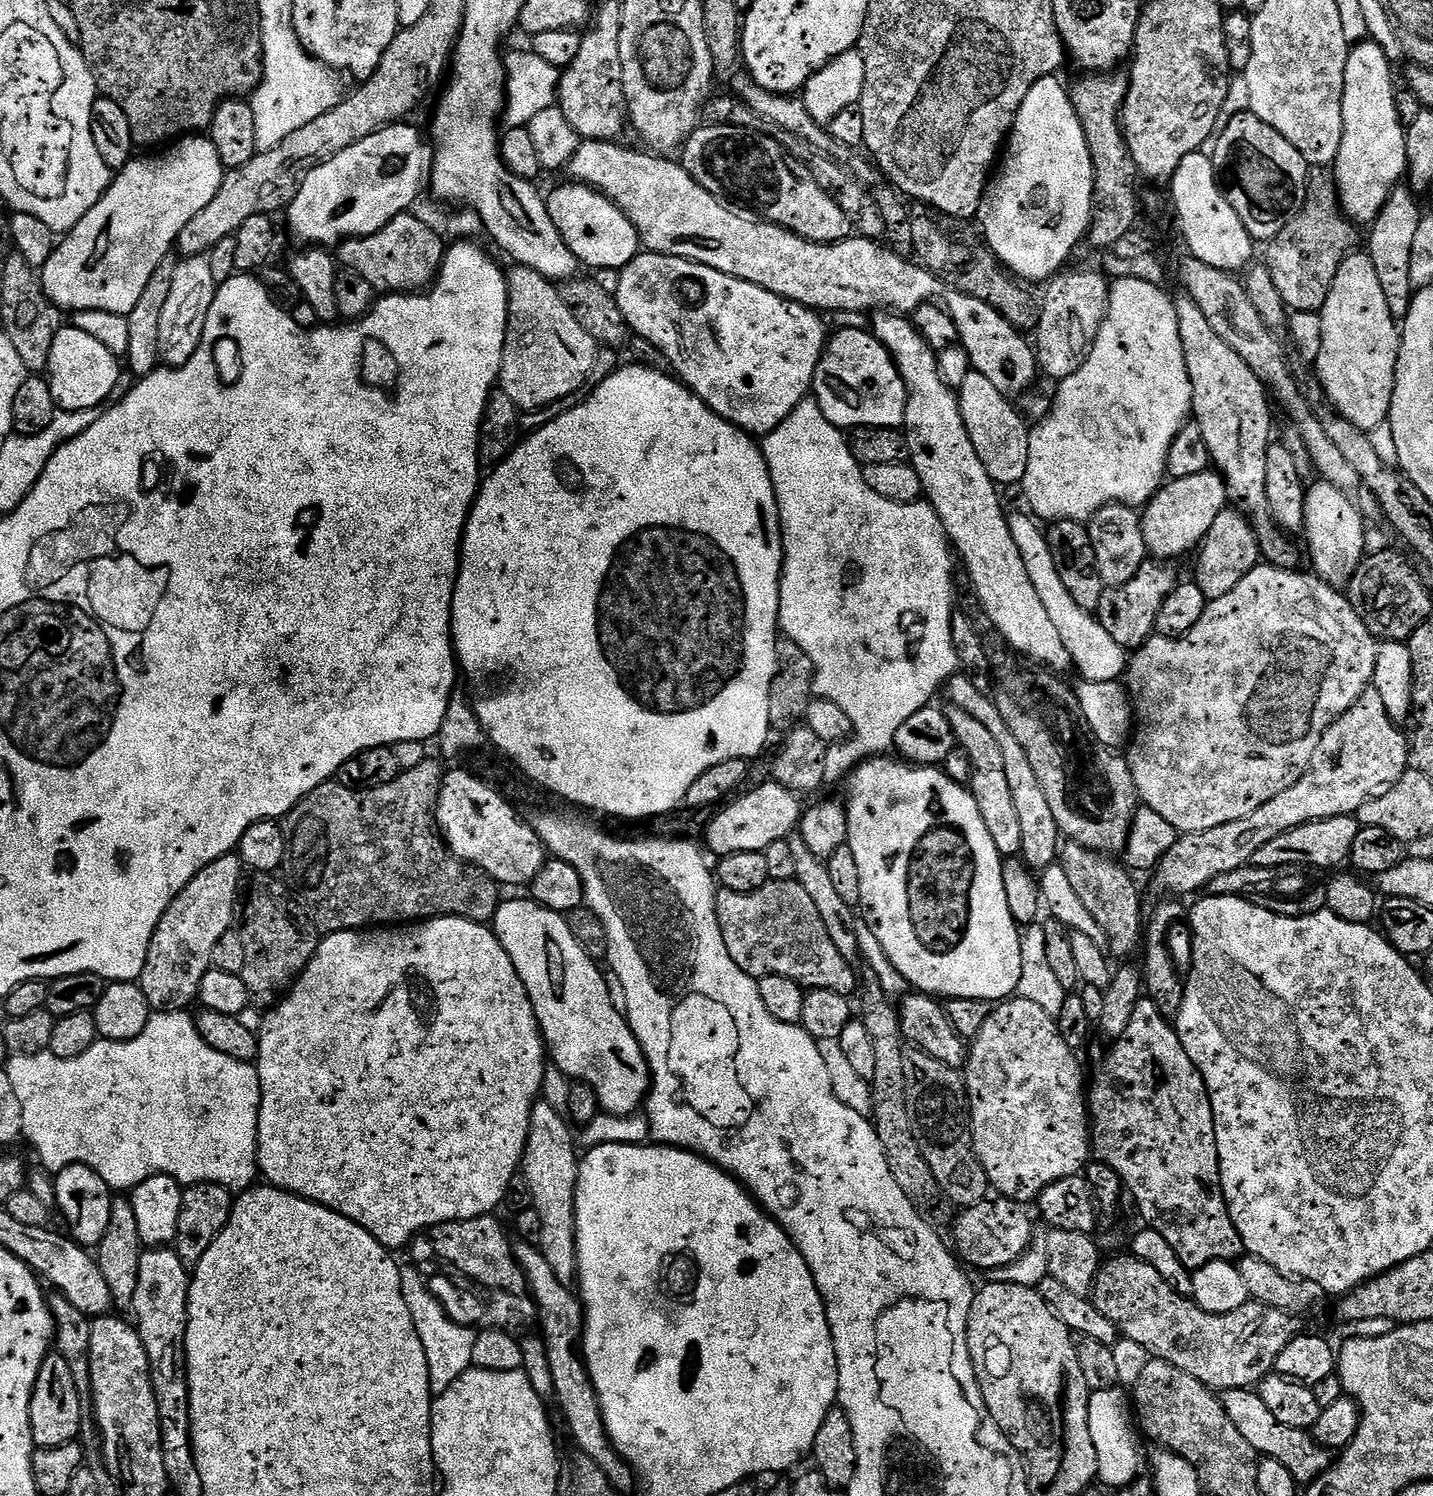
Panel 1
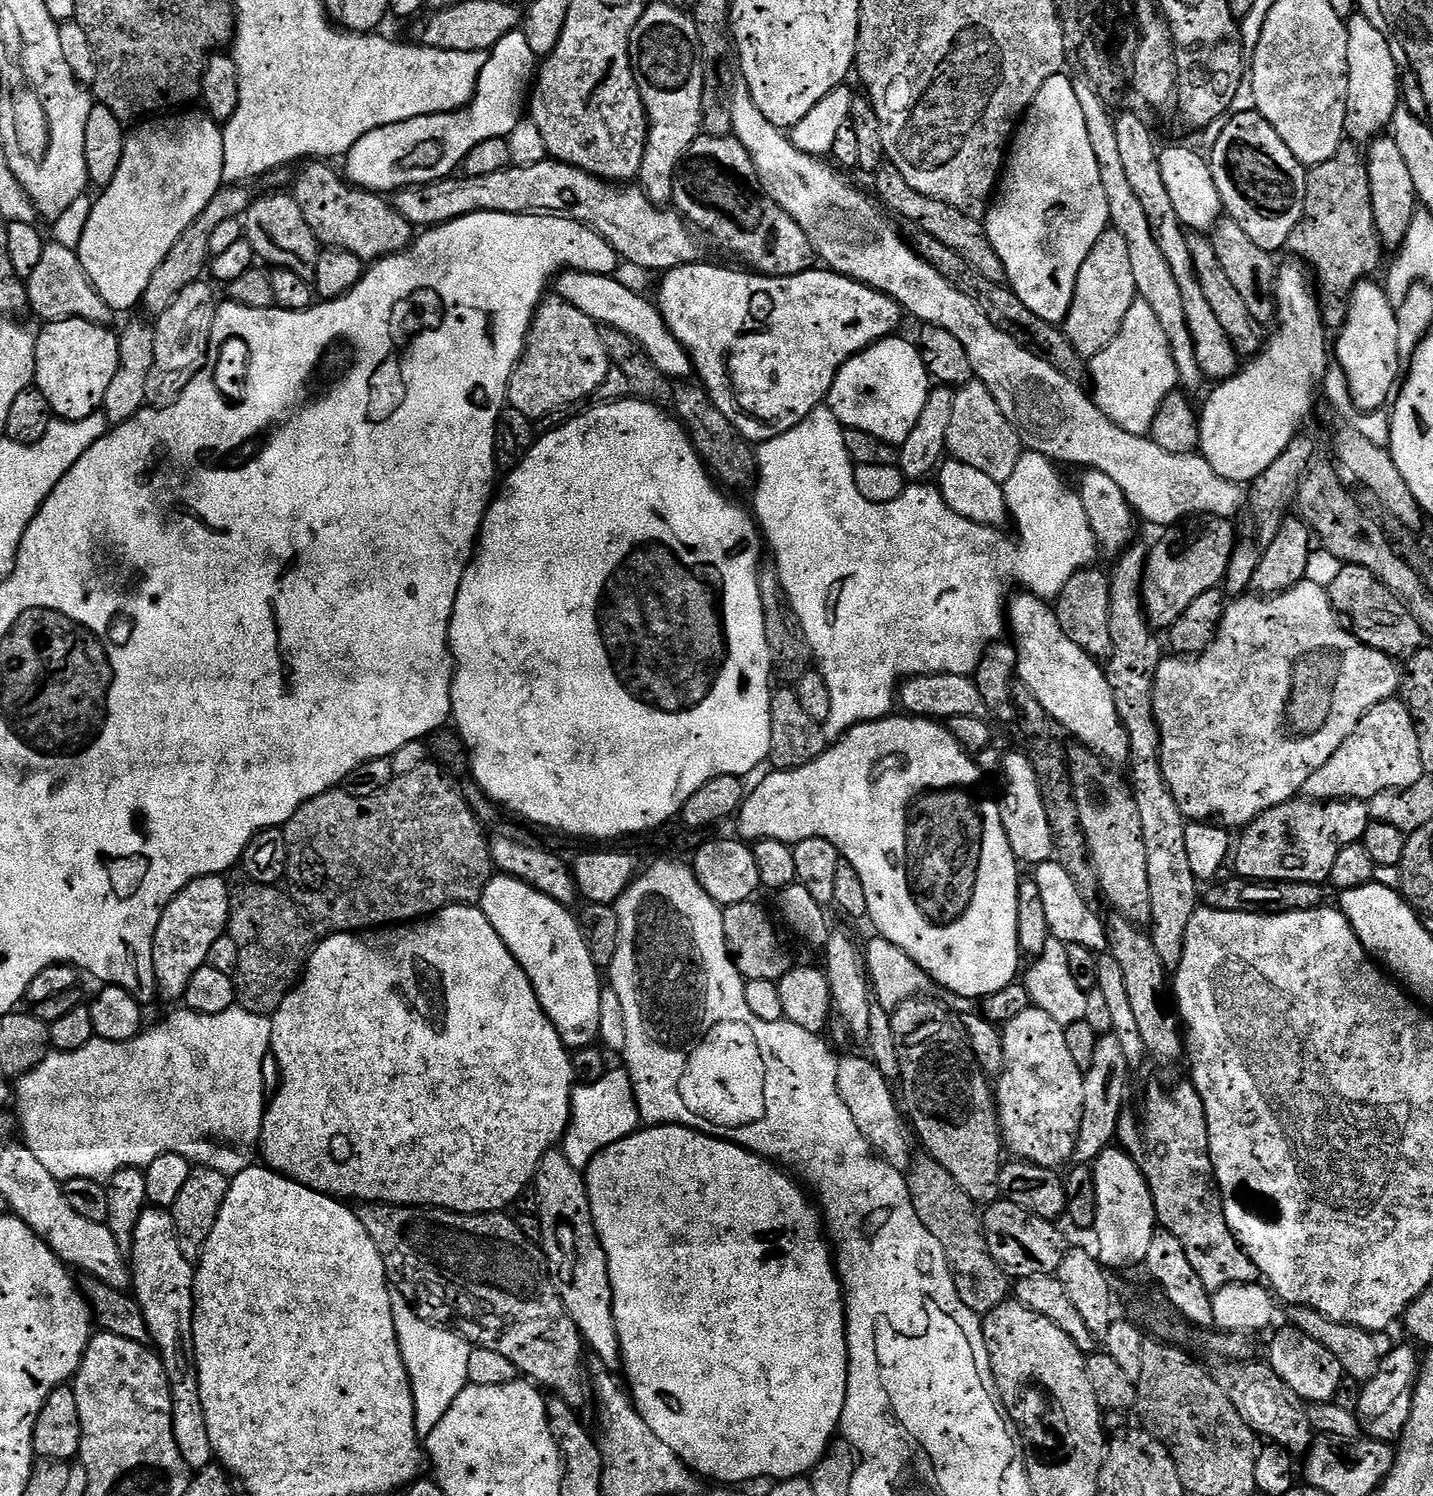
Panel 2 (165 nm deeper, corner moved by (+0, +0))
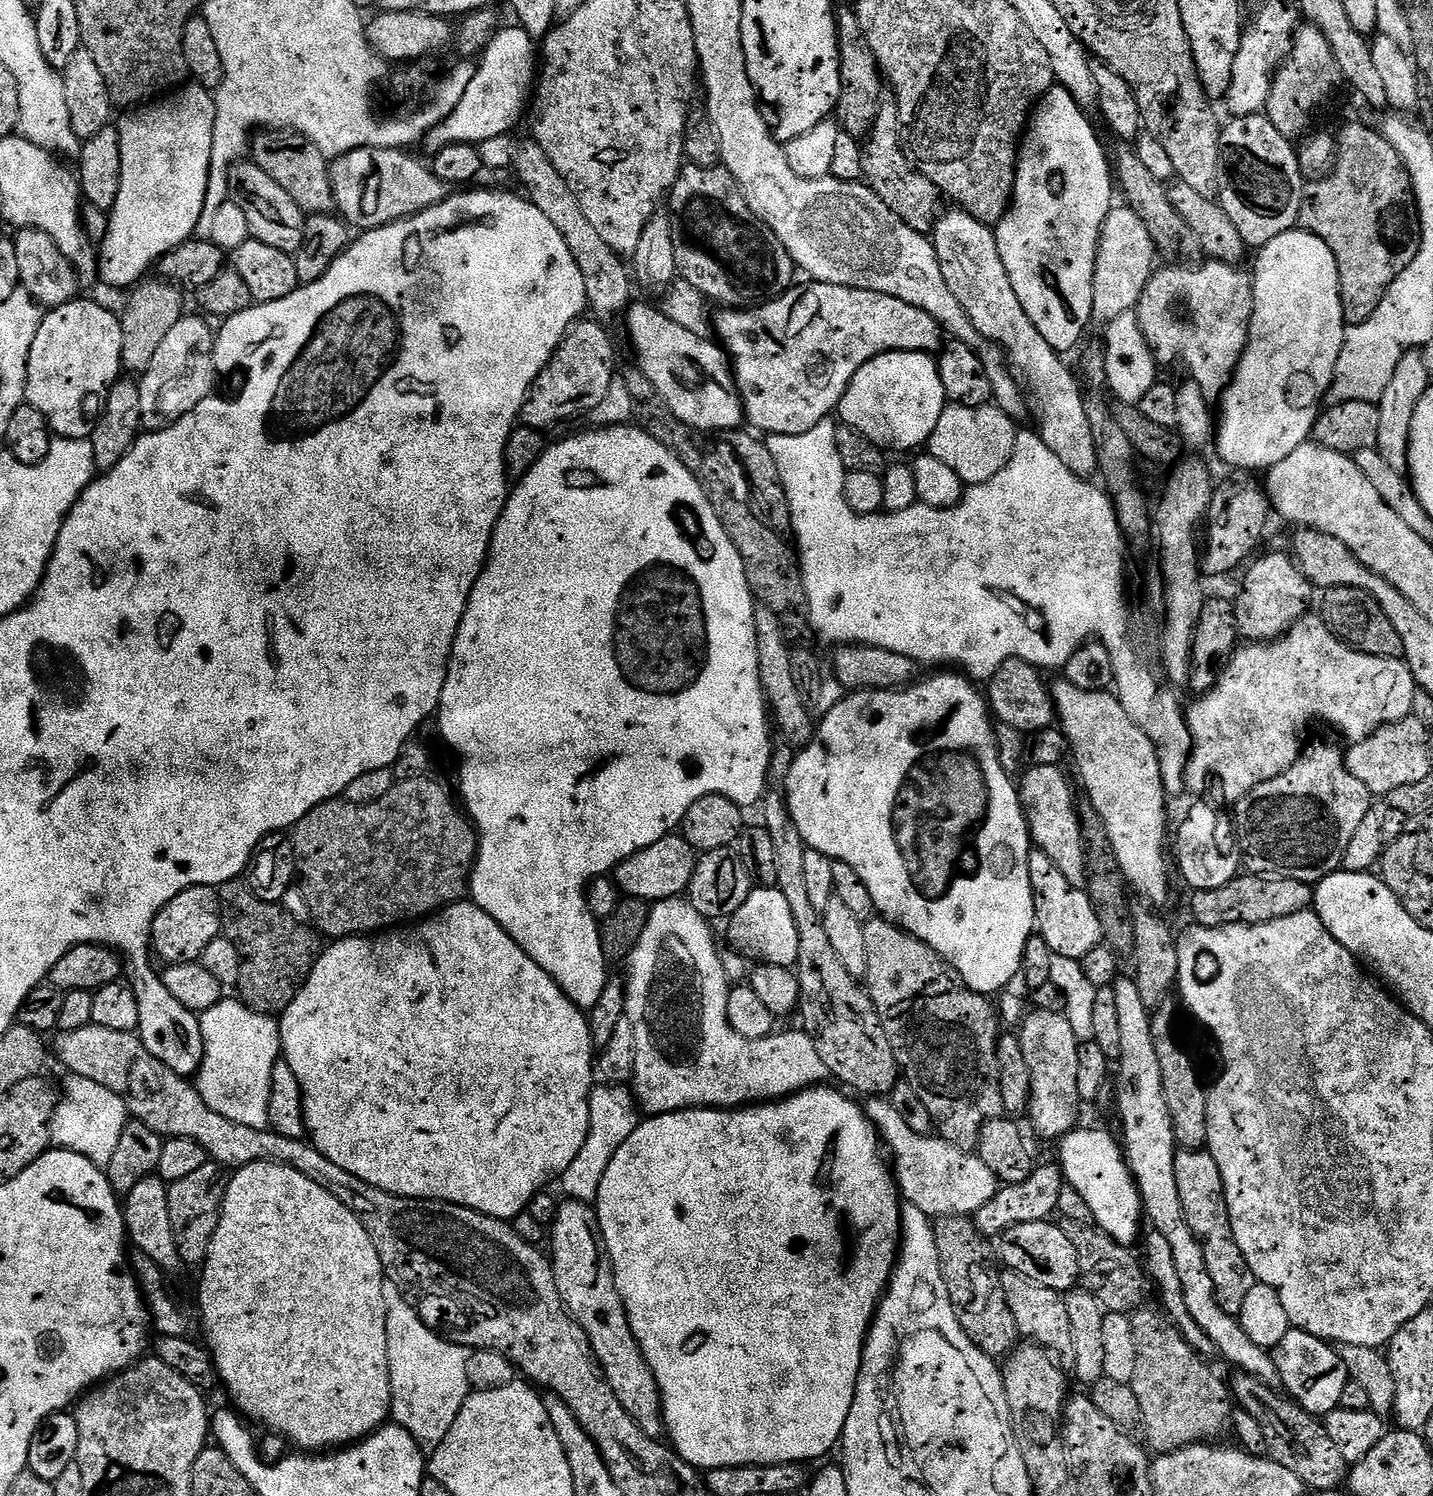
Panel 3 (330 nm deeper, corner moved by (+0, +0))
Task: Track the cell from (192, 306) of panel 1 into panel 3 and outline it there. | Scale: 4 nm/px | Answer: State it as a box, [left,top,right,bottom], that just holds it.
[139,314,218,432]

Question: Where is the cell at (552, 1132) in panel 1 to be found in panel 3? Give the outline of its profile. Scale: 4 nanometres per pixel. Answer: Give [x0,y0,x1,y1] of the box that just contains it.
[550,1199,666,1437]

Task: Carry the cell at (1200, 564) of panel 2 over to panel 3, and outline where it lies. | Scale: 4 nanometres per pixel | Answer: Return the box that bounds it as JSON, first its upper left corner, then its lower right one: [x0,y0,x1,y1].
[1202,470,1270,577]

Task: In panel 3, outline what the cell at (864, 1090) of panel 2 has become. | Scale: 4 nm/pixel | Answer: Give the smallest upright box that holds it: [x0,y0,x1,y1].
[867,1098,1002,1218]

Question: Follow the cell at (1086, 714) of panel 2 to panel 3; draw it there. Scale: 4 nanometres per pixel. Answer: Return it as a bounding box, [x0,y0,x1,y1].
[1051,678,1170,905]

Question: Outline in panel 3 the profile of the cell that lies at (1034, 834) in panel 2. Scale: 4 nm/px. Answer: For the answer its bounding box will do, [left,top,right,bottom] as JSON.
[1018,766,1088,888]

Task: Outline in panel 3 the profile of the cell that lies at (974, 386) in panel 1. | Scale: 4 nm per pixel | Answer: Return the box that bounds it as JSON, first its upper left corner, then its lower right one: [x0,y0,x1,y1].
[926,403,1016,486]

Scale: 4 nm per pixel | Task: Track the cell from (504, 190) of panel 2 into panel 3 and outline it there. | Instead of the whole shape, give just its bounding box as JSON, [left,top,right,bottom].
[331,148,450,230]

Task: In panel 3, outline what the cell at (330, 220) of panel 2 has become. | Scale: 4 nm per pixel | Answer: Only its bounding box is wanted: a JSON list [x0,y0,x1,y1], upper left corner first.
[250,130,336,216]

